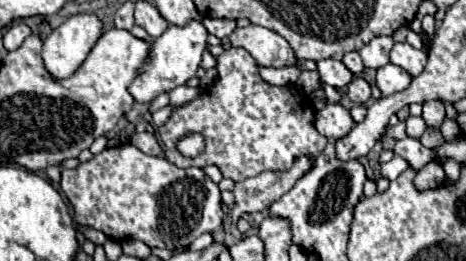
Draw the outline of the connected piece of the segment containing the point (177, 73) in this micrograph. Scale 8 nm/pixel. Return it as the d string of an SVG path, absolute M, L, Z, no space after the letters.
M189 20L185 26L171 24L159 38L155 38L151 42L151 52L145 62L143 74L139 74L129 88L133 98L137 102L151 102L159 94L171 92L173 88L187 84L195 76L195 72L201 64L201 56L207 46L207 36L209 36L209 32L205 30L201 20Z

